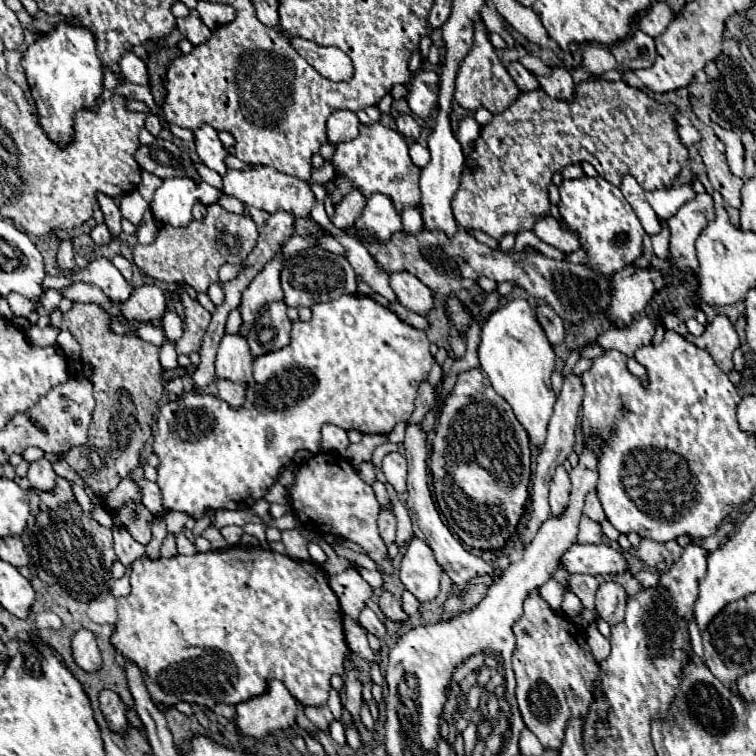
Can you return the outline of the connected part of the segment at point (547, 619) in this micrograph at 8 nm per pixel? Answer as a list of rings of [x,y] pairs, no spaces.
[[[535,590],[525,598],[525,612],[513,624],[513,634],[517,646],[511,658],[515,680],[519,684],[517,704],[523,722],[545,748],[559,750],[567,722],[571,718],[587,716],[593,700],[593,684],[599,678],[599,664],[587,644],[585,628],[551,610]]]

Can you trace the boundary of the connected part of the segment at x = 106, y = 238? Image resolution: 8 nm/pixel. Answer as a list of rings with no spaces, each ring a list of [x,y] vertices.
[[[99,224],[91,230],[91,240],[97,244],[97,246],[103,246],[103,244],[109,244],[111,242],[111,234],[109,234],[109,228],[107,224]]]

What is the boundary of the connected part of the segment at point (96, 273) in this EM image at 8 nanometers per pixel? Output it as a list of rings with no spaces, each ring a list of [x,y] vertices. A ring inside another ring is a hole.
[[[93,258],[85,270],[69,272],[73,282],[91,282],[113,300],[127,300],[131,294],[129,282],[107,258]]]

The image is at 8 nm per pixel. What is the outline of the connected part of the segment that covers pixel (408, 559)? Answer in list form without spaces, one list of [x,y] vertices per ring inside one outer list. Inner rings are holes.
[[[411,538],[401,560],[399,578],[409,592],[421,602],[433,600],[439,594],[441,566],[435,562],[431,548],[421,538]]]

